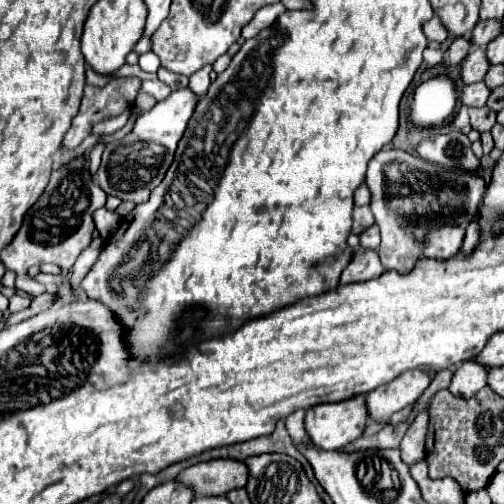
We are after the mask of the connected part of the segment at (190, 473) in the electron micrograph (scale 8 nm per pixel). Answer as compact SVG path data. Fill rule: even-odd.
M212 459L206 463L196 463L188 469L184 469L178 475L178 481L194 487L196 495L224 495L230 489L238 489L244 487L248 481L248 467L244 461L236 461L236 459Z

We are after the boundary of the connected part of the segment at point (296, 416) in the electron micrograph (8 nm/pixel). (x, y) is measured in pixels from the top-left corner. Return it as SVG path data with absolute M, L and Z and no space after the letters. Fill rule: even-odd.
M299 409L290 414L285 420L285 426L295 443L310 443L304 428L305 410Z

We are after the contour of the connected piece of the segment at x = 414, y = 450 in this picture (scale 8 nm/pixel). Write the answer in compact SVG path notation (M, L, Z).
M422 411L412 423L408 433L404 435L402 443L400 443L400 451L402 451L402 461L410 467L416 465L418 461L422 461L426 457L424 453L424 439L426 439L426 427L428 427L428 413Z

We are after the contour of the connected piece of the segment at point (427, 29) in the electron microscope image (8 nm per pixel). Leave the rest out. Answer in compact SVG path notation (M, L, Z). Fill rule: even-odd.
M438 17L428 19L428 21L422 25L422 29L424 29L424 35L426 35L430 41L436 41L436 43L442 43L442 41L448 37L448 31L446 31L446 27L442 25L442 21L440 21Z

